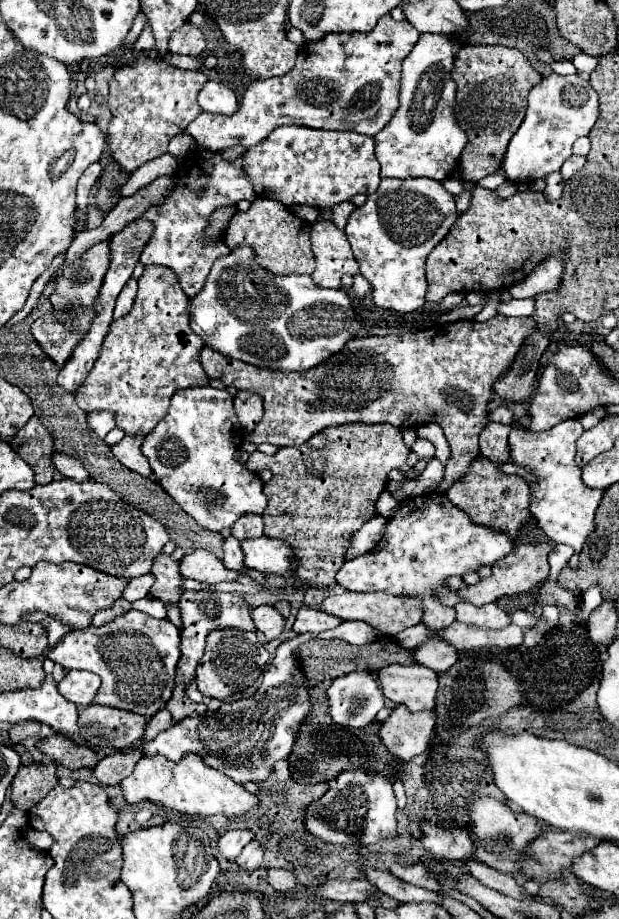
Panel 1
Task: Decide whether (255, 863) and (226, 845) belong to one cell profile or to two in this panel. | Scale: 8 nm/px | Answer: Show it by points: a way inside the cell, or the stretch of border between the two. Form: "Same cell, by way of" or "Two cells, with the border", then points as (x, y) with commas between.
Two cells, with the border (235, 860), (241, 854), (241, 851), (243, 851), (243, 847), (245, 847), (245, 845), (248, 845), (252, 840), (254, 840)

